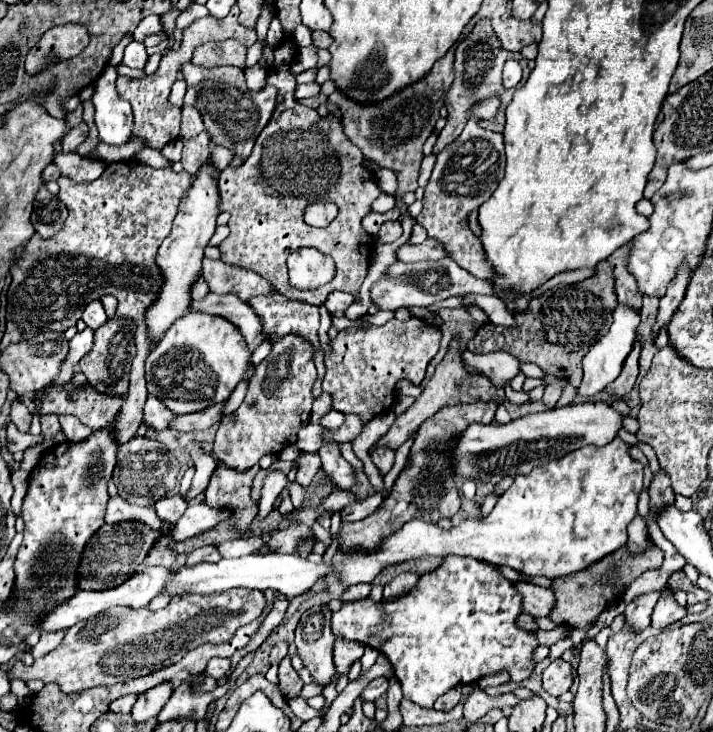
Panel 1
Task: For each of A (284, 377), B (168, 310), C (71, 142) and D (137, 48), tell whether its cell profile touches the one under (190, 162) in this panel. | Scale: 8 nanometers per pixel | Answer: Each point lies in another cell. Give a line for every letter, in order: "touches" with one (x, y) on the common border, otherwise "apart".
A: apart
B: touches (201, 167)
C: apart
D: apart

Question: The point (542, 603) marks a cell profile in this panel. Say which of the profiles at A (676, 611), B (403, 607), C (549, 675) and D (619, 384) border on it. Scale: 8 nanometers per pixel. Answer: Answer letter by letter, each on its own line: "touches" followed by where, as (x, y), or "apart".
A: apart
B: touches (521, 596)
C: apart
D: apart

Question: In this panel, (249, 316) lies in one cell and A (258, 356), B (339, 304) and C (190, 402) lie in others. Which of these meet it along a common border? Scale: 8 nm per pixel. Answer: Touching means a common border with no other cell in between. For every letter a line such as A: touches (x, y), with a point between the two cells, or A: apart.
A: touches (259, 345)
B: apart
C: touches (229, 322)

